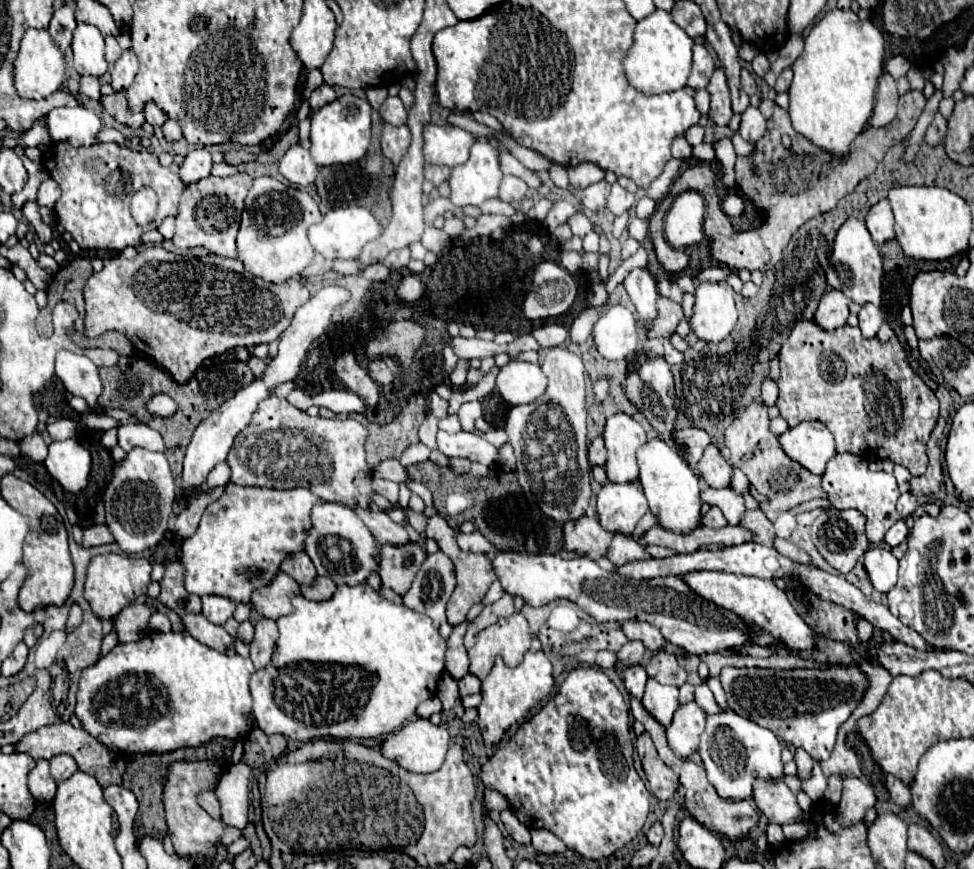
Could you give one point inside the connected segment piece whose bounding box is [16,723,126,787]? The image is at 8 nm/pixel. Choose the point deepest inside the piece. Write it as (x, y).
(57, 738)

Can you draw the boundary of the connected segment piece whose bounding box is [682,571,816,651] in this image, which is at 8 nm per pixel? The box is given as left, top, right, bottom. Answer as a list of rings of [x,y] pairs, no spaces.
[[[692,571],[682,577],[692,591],[696,591],[706,601],[712,601],[742,619],[758,625],[766,633],[770,633],[780,645],[788,647],[790,651],[812,651],[816,649],[816,633],[806,625],[806,621],[796,613],[792,603],[788,601],[786,593],[768,579],[756,579],[748,575],[724,573],[724,571]]]

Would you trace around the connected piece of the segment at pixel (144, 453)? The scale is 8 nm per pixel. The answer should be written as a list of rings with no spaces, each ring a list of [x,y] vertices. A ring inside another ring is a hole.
[[[134,447],[114,469],[114,477],[104,493],[106,527],[114,535],[118,547],[124,553],[142,553],[154,547],[168,529],[168,519],[174,513],[176,483],[170,473],[164,453],[154,453],[142,447]]]

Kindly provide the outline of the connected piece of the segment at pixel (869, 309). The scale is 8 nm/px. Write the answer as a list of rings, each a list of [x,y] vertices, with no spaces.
[[[866,303],[866,305],[862,305],[862,309],[858,313],[858,321],[860,321],[858,327],[860,327],[862,335],[870,339],[870,337],[874,337],[878,333],[880,325],[884,323],[884,315],[882,315],[880,307],[876,307],[872,303]]]

